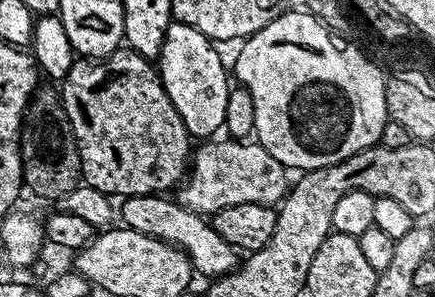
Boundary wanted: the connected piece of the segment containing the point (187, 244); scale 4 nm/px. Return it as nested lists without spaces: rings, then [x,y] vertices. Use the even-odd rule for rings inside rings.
[[[158,193],[122,198],[122,224],[141,235],[149,235],[167,241],[171,245],[176,245],[190,258],[194,272],[196,274],[204,273],[207,279],[223,277],[236,268],[237,251],[232,245],[225,243],[225,239],[221,239],[221,235],[217,235],[217,231],[212,227],[210,220],[204,214],[195,213],[192,209],[180,205],[178,200],[171,198],[170,201],[169,198],[170,196]]]

